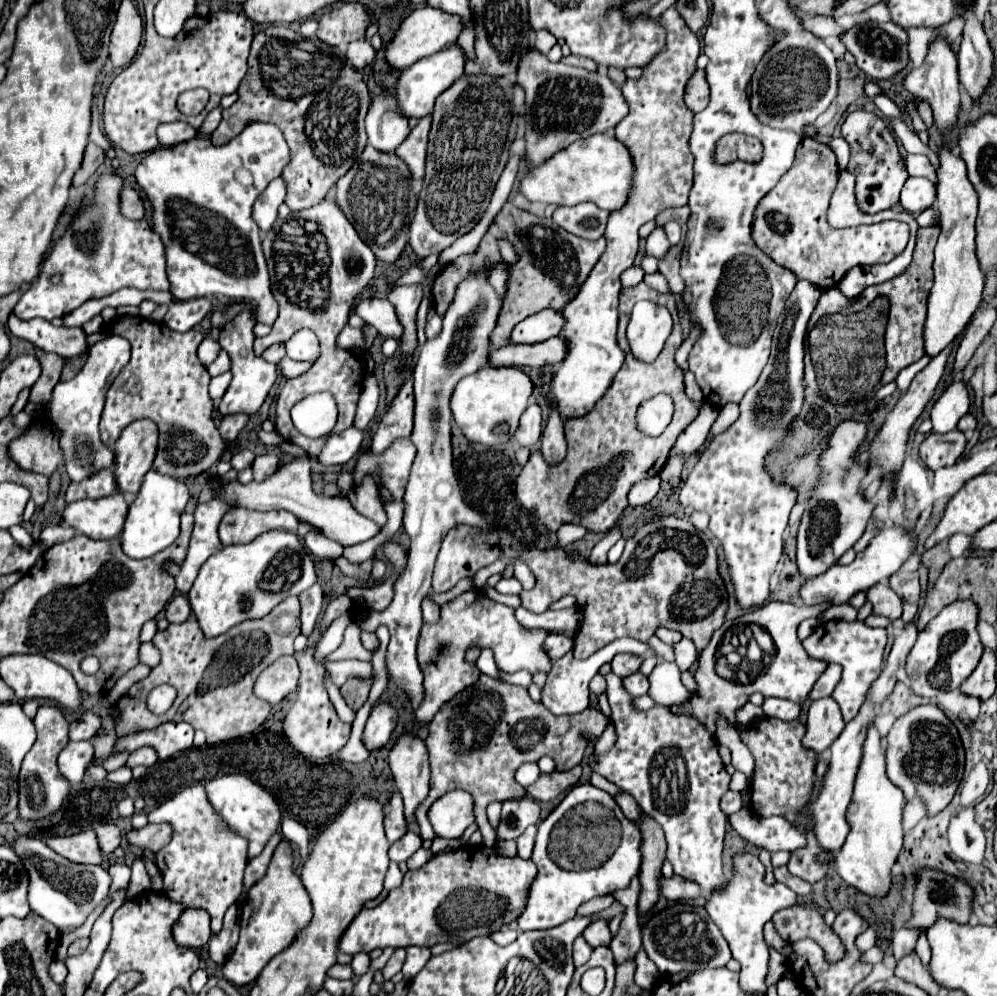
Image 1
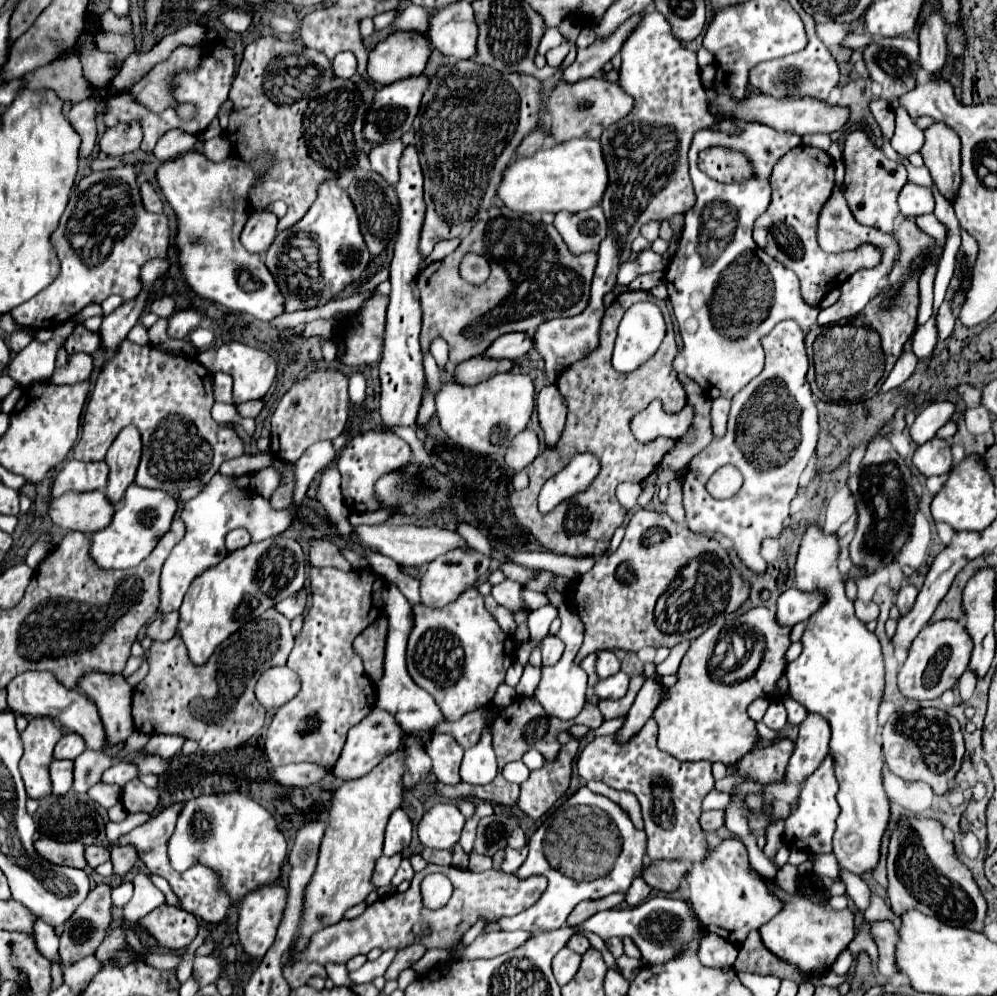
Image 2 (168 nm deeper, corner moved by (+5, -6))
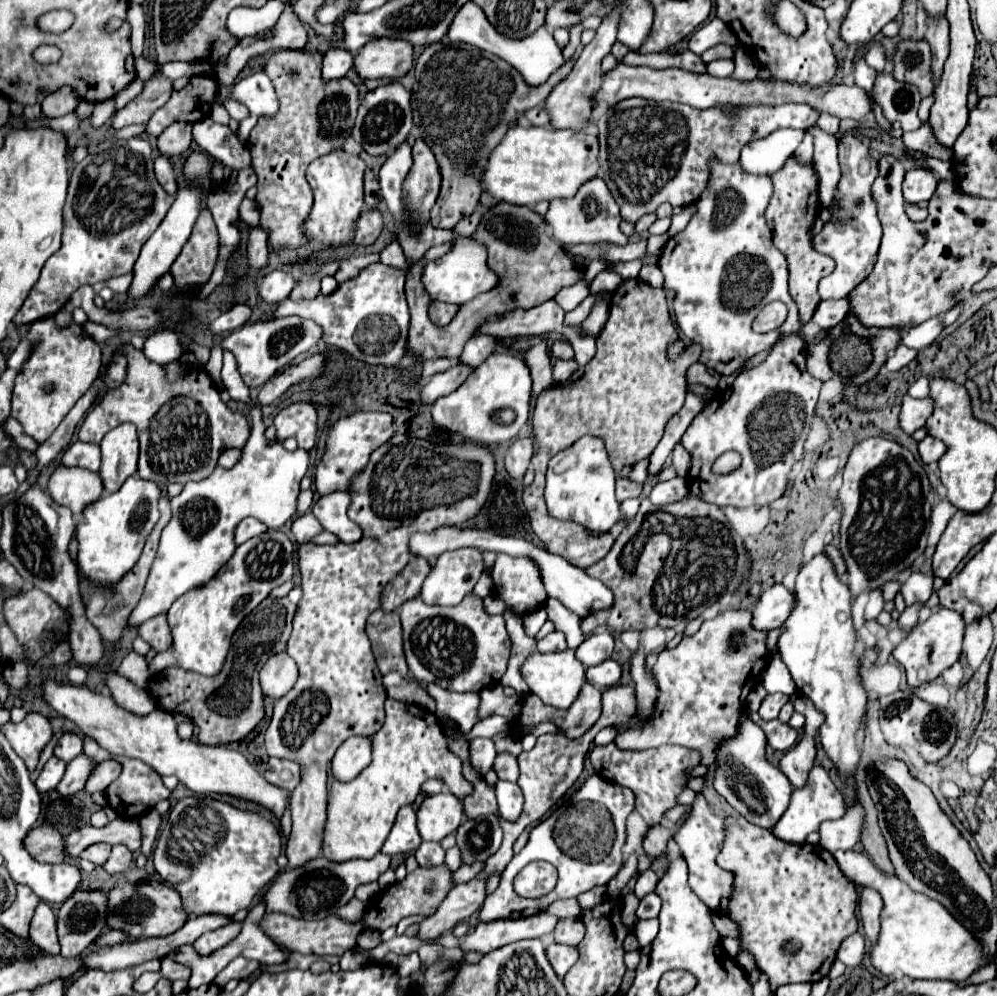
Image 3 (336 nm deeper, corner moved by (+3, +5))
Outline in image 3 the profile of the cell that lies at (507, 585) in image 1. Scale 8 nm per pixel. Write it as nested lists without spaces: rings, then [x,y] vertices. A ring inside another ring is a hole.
[[[497,553],[491,577],[495,583],[495,595],[505,603],[505,611],[513,615],[523,617],[541,607],[549,597],[539,567],[535,567],[531,559]]]

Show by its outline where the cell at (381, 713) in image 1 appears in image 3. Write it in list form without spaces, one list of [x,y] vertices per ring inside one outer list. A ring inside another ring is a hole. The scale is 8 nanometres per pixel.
[[[351,737],[335,753],[331,761],[331,773],[337,781],[355,779],[371,763],[371,739],[369,737]]]

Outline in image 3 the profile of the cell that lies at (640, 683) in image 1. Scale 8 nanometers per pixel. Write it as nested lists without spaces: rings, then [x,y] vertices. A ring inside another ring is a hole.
[[[605,659],[603,663],[599,665],[593,665],[585,671],[585,679],[591,683],[591,685],[597,685],[599,689],[607,689],[607,687],[613,687],[621,677],[621,667],[617,661],[613,659]]]

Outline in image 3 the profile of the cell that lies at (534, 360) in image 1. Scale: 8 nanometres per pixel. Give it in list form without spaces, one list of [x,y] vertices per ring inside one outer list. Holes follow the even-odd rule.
[[[453,365],[445,373],[433,375],[423,387],[421,387],[421,403],[433,405],[439,397],[453,393],[471,373],[473,369],[467,365]]]

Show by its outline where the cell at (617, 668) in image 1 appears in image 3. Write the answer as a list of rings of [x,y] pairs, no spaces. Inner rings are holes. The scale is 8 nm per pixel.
[[[591,633],[585,641],[575,649],[575,657],[585,665],[591,667],[609,659],[613,653],[613,635],[611,633]]]

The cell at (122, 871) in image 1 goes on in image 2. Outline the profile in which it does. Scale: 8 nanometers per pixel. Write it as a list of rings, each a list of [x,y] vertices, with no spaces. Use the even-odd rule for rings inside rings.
[[[97,884],[83,906],[65,922],[65,932],[61,936],[59,956],[63,958],[63,966],[71,966],[73,962],[93,954],[111,922],[111,886]]]

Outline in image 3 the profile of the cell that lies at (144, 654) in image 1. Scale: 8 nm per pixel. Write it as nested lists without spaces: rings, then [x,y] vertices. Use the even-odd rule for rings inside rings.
[[[131,651],[119,665],[117,665],[117,675],[123,675],[125,679],[131,679],[131,683],[135,683],[139,689],[147,689],[147,683],[151,679],[151,673],[147,669],[147,661],[145,657],[137,655],[135,651]]]

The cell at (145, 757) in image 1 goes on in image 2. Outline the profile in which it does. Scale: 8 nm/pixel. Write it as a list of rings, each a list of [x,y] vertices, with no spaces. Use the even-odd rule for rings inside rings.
[[[117,762],[111,768],[107,768],[103,772],[103,782],[109,784],[117,784],[117,786],[125,786],[129,780],[133,780],[137,776],[137,766],[133,766],[133,762]]]

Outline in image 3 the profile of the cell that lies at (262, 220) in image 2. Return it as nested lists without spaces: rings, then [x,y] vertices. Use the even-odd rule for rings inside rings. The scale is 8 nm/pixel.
[[[251,227],[247,241],[247,259],[251,271],[261,271],[269,263],[269,241],[263,227]]]

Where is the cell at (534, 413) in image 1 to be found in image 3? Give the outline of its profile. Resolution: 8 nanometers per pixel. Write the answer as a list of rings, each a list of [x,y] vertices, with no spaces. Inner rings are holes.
[[[531,437],[515,439],[505,455],[505,469],[507,469],[509,477],[523,479],[529,463],[531,463],[531,457],[533,457],[533,439]]]

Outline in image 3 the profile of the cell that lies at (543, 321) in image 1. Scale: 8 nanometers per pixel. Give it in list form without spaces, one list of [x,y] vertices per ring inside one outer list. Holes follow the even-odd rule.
[[[479,335],[479,337],[471,337],[465,347],[463,353],[459,355],[457,363],[467,365],[467,367],[479,367],[495,349],[495,337],[489,335]]]

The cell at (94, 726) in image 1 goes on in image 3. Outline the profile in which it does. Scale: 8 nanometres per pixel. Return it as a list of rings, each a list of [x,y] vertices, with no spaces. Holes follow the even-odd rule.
[[[65,733],[55,745],[55,757],[59,757],[65,763],[69,763],[81,753],[83,753],[83,741],[75,733]]]

